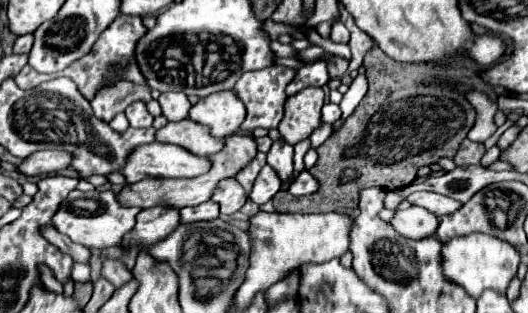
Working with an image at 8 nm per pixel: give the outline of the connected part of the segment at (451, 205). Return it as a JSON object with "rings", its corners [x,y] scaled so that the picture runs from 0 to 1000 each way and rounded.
{"rings":[[[784,613],[773,626],[773,645],[799,658],[799,665],[811,665],[814,677],[826,677],[830,690],[845,690],[852,677],[864,677],[864,665],[871,658],[871,652],[864,652],[864,639],[822,620],[822,613]]]}

